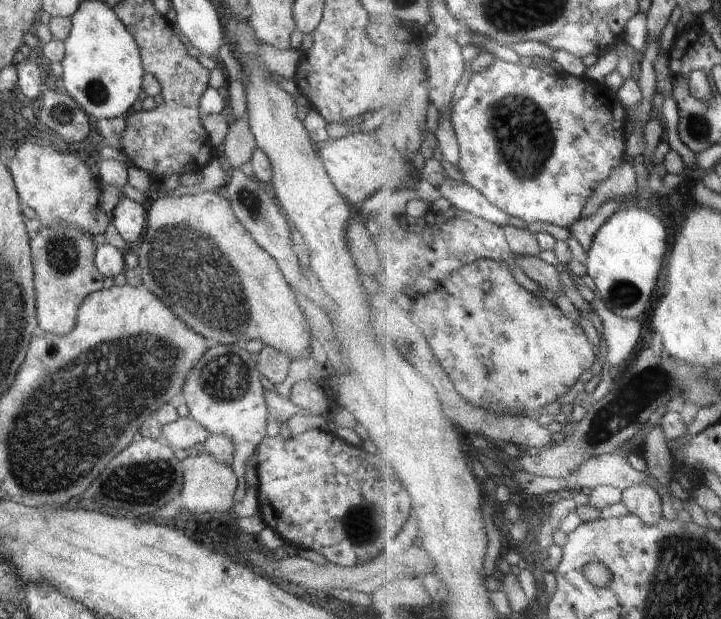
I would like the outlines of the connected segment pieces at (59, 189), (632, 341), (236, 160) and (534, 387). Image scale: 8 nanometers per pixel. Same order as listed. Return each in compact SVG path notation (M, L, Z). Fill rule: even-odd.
M26 142L17 148L11 159L6 160L22 206L32 208L41 219L42 225L49 227L56 223L70 223L98 236L98 234L104 234L108 225L112 224L109 211L103 208L101 182L91 173L90 168L79 155L60 154L48 143Z
M600 298L591 302L596 318L603 324L603 333L609 348L609 366L619 366L630 358L642 338L642 324L638 319L627 319L616 314Z
M248 112L245 113L244 117L236 119L229 126L228 132L219 148L219 154L223 154L228 158L232 169L238 168L244 162L251 160L253 150L257 147L248 121Z
M482 259L462 267L448 282L439 285L436 292L420 296L410 294L403 282L396 293L405 300L415 323L427 334L459 393L472 404L498 415L538 417L539 411L541 414L546 411L544 406L562 400L596 364L598 351L588 341L588 334L580 323L572 322L558 305L520 284L508 264ZM486 282L492 283L492 292L484 290Z

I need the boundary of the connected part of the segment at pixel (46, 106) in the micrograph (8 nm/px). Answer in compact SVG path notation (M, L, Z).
M56 86L42 97L39 118L44 126L58 132L68 143L78 145L90 132L89 116L66 92Z

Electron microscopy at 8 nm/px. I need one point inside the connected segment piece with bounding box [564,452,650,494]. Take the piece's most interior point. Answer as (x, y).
(612, 469)

